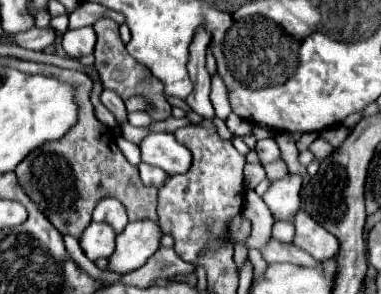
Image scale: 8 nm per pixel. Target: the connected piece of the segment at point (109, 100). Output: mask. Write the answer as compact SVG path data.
M103 89L103 93L101 93L101 103L117 117L117 121L121 123L121 121L125 121L125 117L127 117L127 111L125 111L125 103L117 97L117 93L113 93L113 91L107 91L107 89Z

